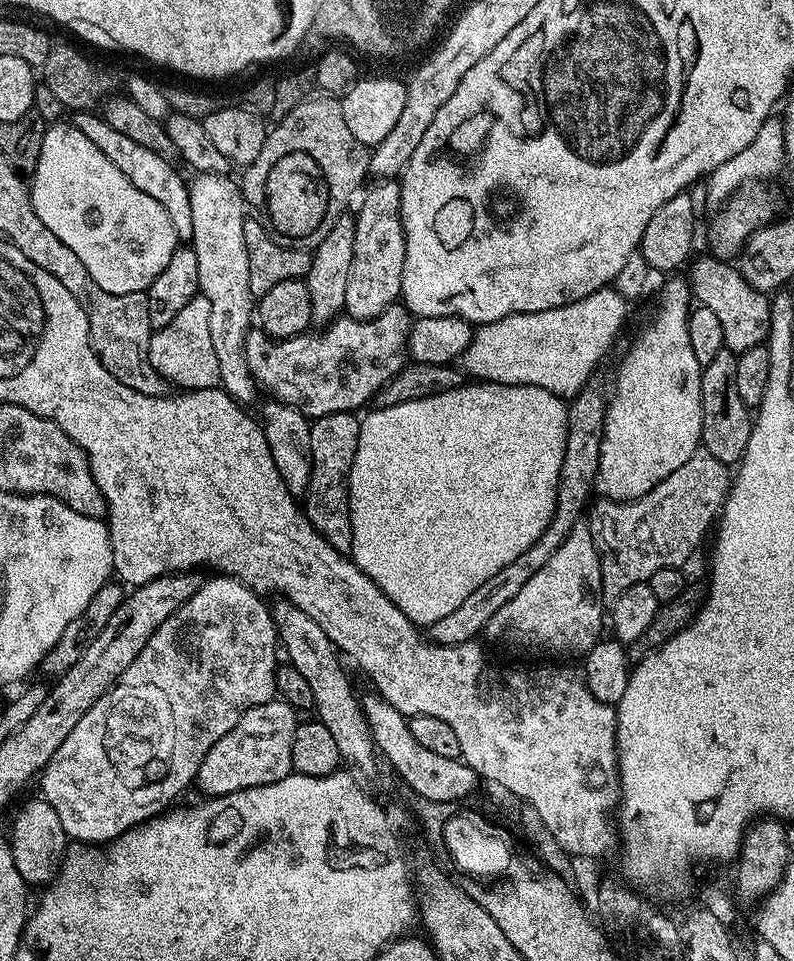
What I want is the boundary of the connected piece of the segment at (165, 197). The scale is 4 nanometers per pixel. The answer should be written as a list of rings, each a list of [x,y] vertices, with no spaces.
[[[73,111],[70,122],[78,130],[82,130],[82,134],[86,134],[86,138],[90,138],[90,142],[94,142],[94,146],[98,146],[98,150],[102,150],[102,154],[106,154],[106,158],[110,158],[110,162],[114,162],[114,166],[118,166],[118,170],[122,170],[122,174],[126,174],[126,178],[130,178],[130,182],[134,182],[134,186],[138,186],[138,190],[142,190],[142,194],[150,194],[150,198],[154,198],[154,202],[162,205],[166,214],[170,214],[170,223],[173,224],[176,231],[177,241],[191,241],[194,217],[190,215],[189,181],[180,177],[169,157],[154,154],[154,150],[146,150],[146,146],[134,142],[131,138],[126,138],[126,134],[114,130],[114,126],[107,124],[103,115],[97,114],[95,111]]]

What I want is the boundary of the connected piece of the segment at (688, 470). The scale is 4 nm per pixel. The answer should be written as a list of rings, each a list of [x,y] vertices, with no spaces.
[[[697,450],[670,478],[658,482],[642,498],[631,502],[597,499],[587,513],[586,523],[600,552],[605,601],[617,600],[630,586],[648,583],[658,570],[684,568],[703,542],[708,527],[710,532],[717,523],[729,487],[729,465],[714,458],[714,454]]]

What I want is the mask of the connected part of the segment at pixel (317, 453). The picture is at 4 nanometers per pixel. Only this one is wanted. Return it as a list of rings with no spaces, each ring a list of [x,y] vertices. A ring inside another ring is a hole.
[[[351,412],[317,416],[311,421],[310,430],[310,486],[302,500],[302,511],[308,520],[334,546],[334,550],[345,554],[352,551],[352,523],[350,522],[350,502],[348,501],[348,479],[350,466],[354,466],[354,454],[358,450],[360,433],[359,415]]]

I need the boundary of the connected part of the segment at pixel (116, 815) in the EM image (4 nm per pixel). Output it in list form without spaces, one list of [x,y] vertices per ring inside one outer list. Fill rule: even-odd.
[[[216,574],[213,577],[213,580],[205,579],[198,594],[194,594],[194,598],[190,598],[178,611],[170,614],[170,618],[166,618],[166,622],[162,622],[162,626],[158,626],[158,630],[154,630],[150,642],[146,642],[142,654],[138,654],[138,658],[134,658],[134,662],[130,662],[126,674],[122,674],[122,678],[117,684],[105,696],[98,698],[98,702],[94,702],[94,706],[90,706],[90,710],[86,710],[86,714],[82,714],[82,718],[78,718],[78,726],[74,726],[74,730],[70,730],[66,742],[62,742],[62,746],[58,746],[54,758],[50,758],[50,762],[44,767],[43,772],[39,773],[38,784],[40,782],[40,788],[44,791],[41,792],[43,799],[48,800],[50,806],[54,806],[54,810],[58,810],[58,819],[61,820],[62,830],[66,830],[69,841],[79,842],[84,846],[104,846],[117,840],[123,832],[129,832],[137,824],[152,819],[161,811],[160,771],[163,768],[165,774],[168,775],[169,794],[178,795],[187,784],[191,785],[195,781],[198,766],[202,766],[202,758],[206,758],[206,754],[210,754],[210,746],[214,746],[214,742],[218,742],[218,738],[222,738],[222,734],[230,734],[230,730],[234,730],[238,718],[242,718],[242,714],[246,714],[246,710],[250,710],[254,706],[262,706],[276,696],[278,637],[276,623],[272,620],[269,605],[267,603],[264,605],[260,601],[263,599],[251,588],[246,587],[242,581],[237,580],[235,576]],[[120,800],[128,808],[120,808]]]

